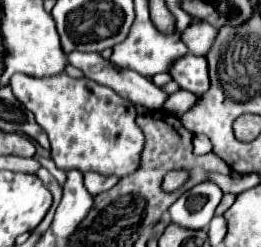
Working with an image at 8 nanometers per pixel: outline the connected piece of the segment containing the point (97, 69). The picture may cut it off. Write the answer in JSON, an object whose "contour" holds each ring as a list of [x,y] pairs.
{"contour":[[[72,52],[68,54],[68,62],[80,68],[86,78],[112,88],[116,94],[128,98],[132,104],[140,104],[148,110],[164,110],[168,94],[142,74],[136,74],[134,70],[120,70],[112,66],[112,62],[104,60],[98,52]]]}

